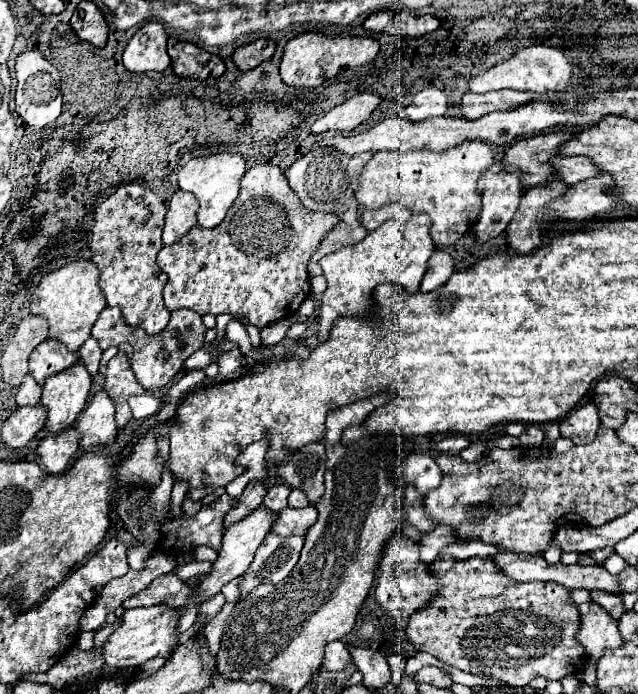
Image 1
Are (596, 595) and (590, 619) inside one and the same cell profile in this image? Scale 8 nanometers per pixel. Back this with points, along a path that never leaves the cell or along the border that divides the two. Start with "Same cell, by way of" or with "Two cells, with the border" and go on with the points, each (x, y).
Two cells, with the border (591, 601), (600, 604), (601, 608), (604, 608), (615, 620), (618, 621)

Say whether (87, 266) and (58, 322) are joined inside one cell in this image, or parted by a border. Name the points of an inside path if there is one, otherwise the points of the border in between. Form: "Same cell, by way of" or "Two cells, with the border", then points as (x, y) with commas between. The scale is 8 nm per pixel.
Same cell, by way of (60, 304)

